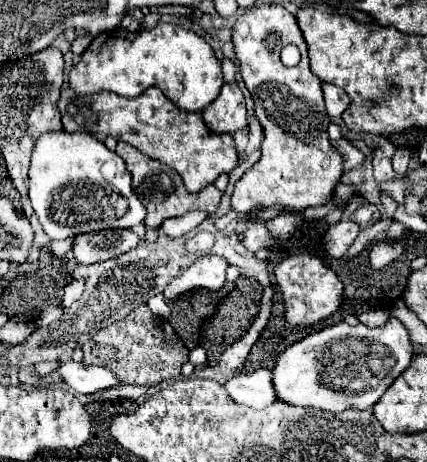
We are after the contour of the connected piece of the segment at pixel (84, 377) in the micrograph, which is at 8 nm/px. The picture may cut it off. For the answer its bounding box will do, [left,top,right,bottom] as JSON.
[58,360,124,394]

